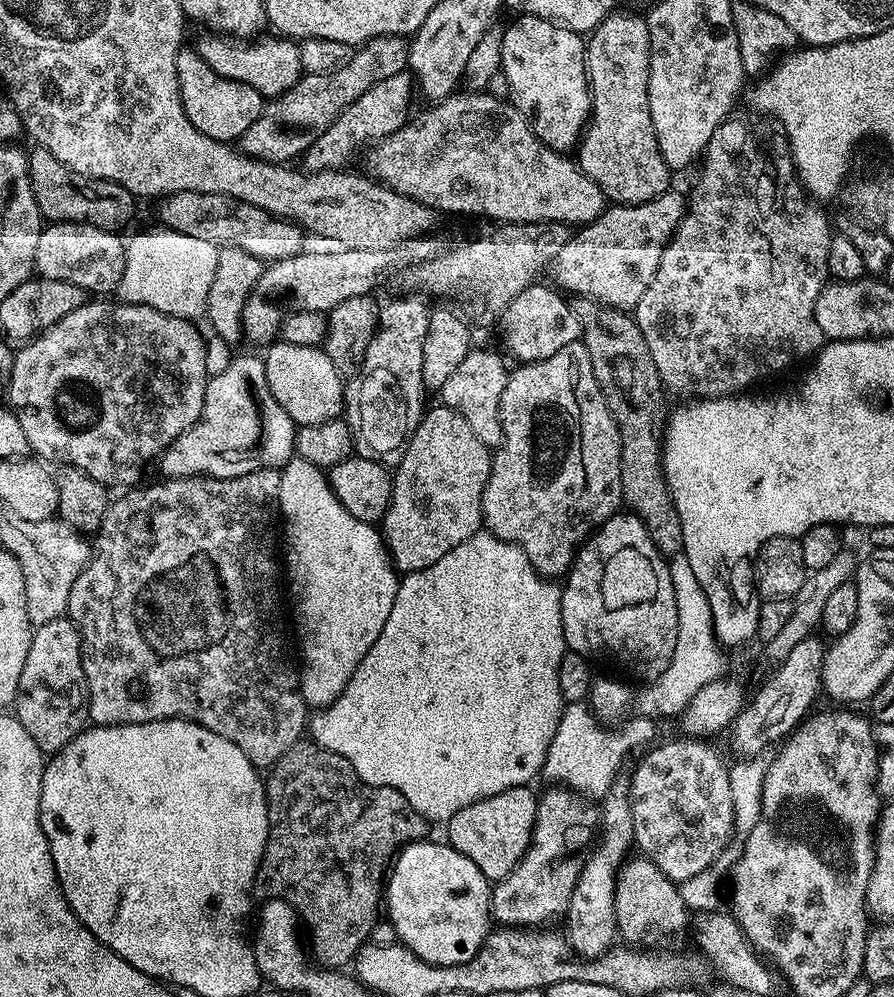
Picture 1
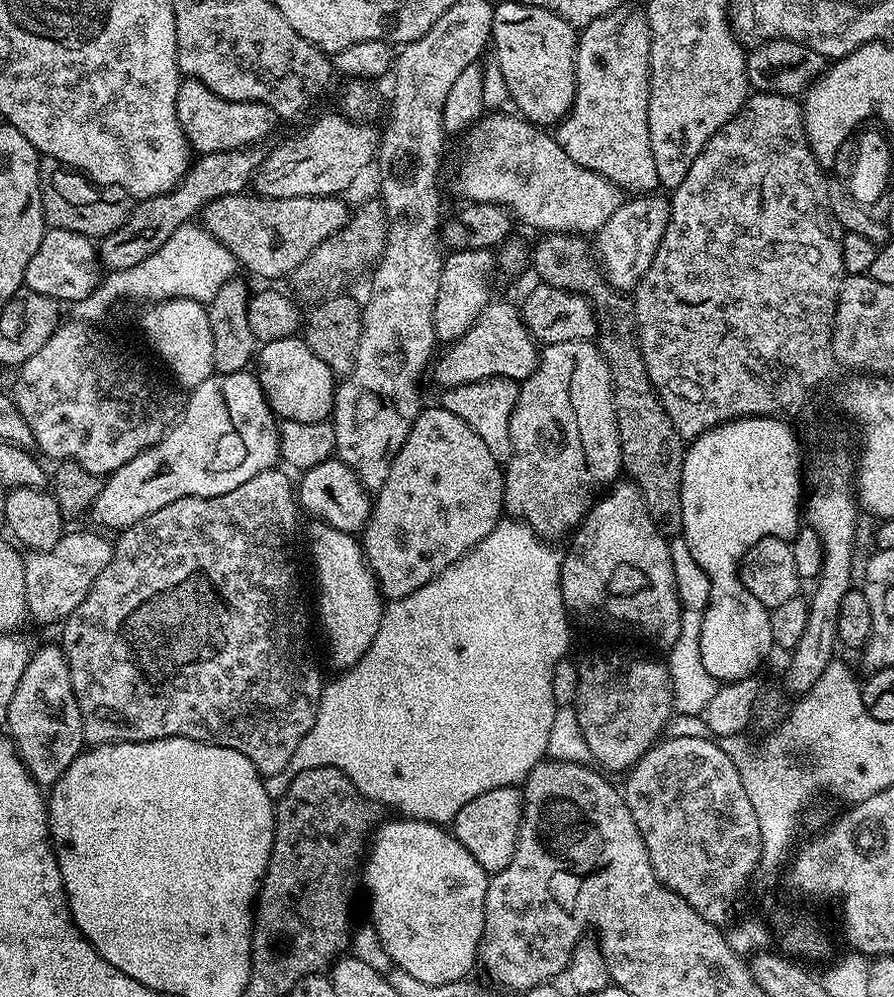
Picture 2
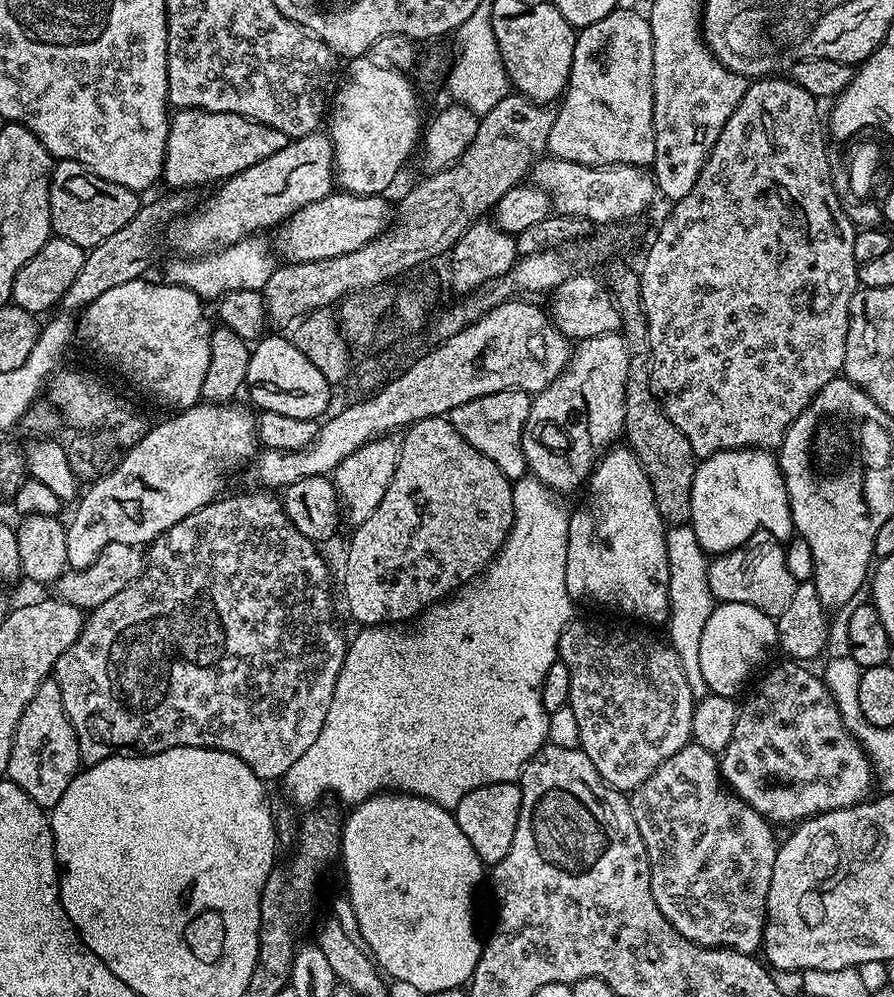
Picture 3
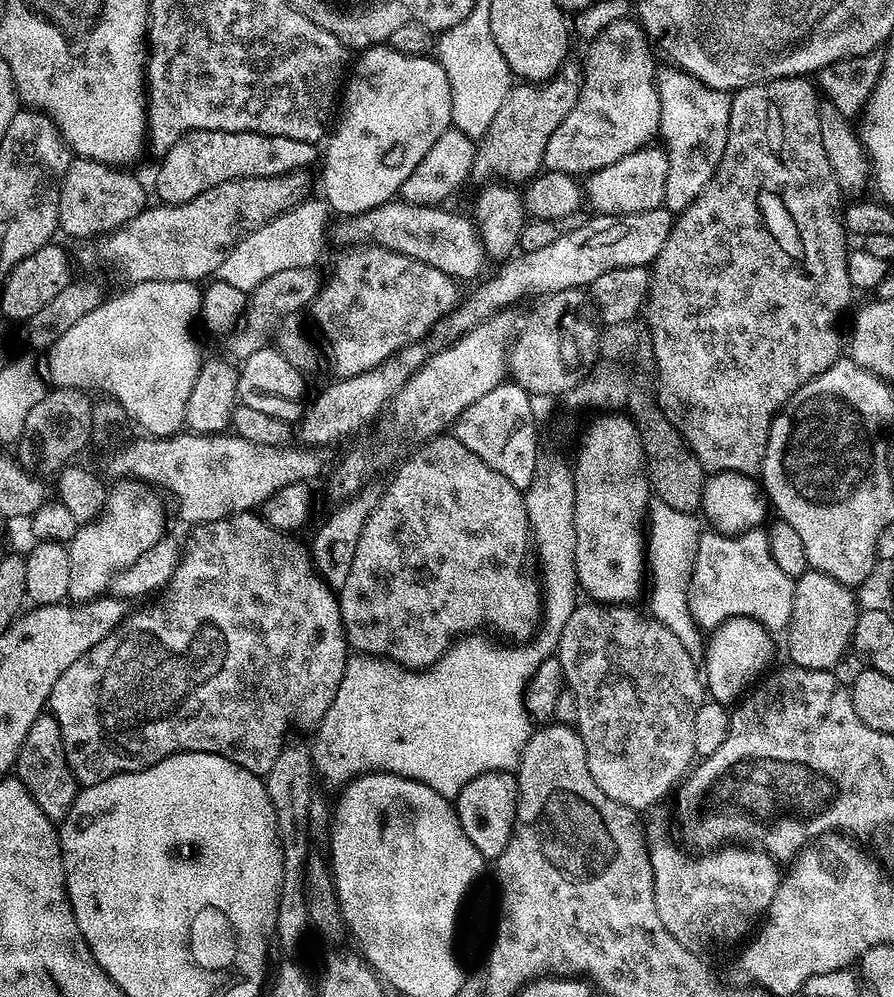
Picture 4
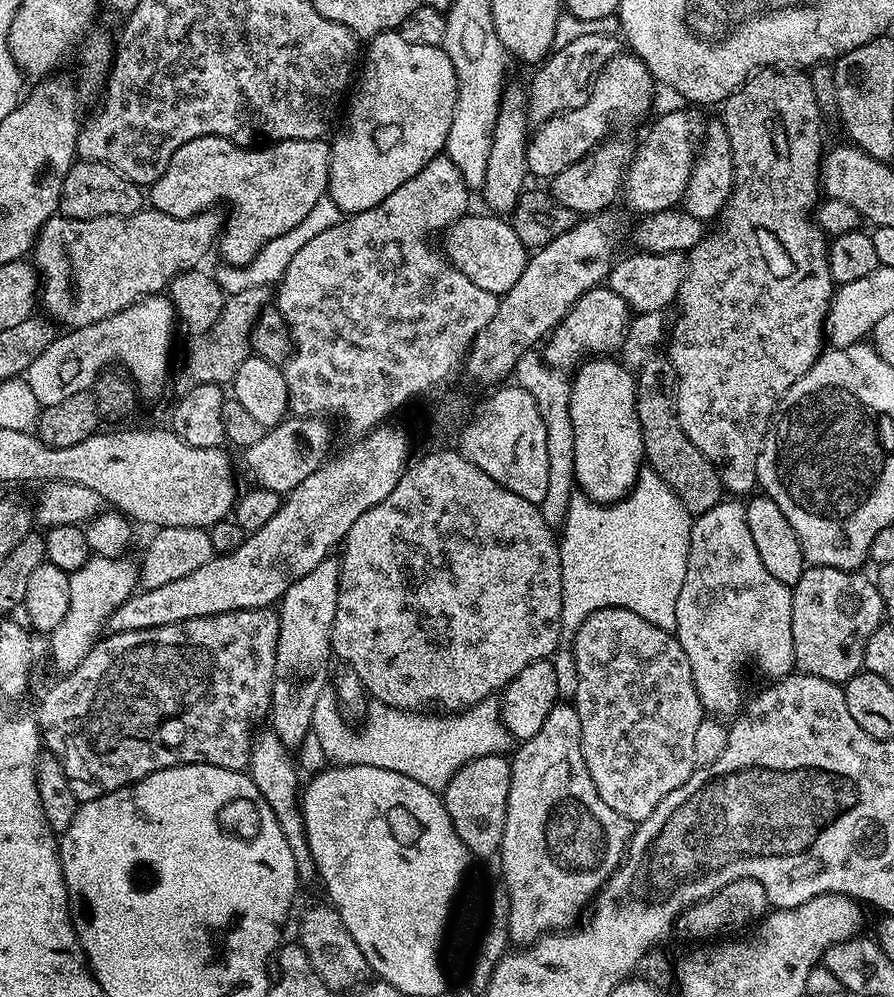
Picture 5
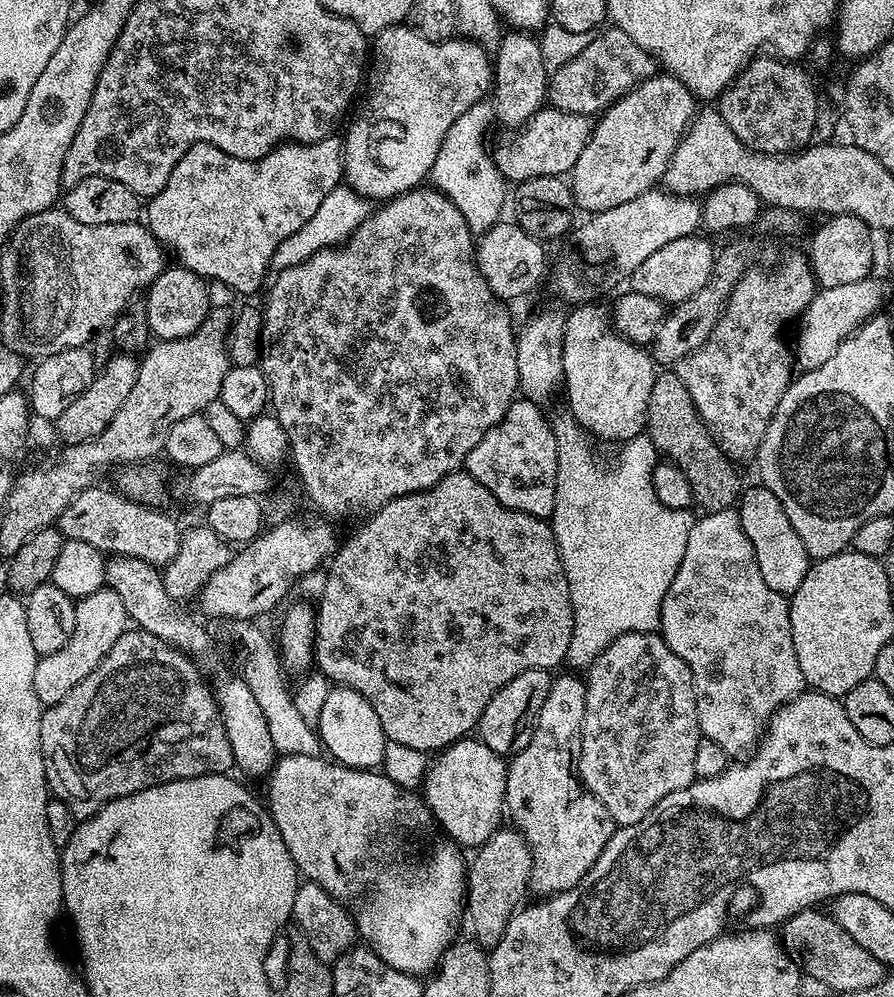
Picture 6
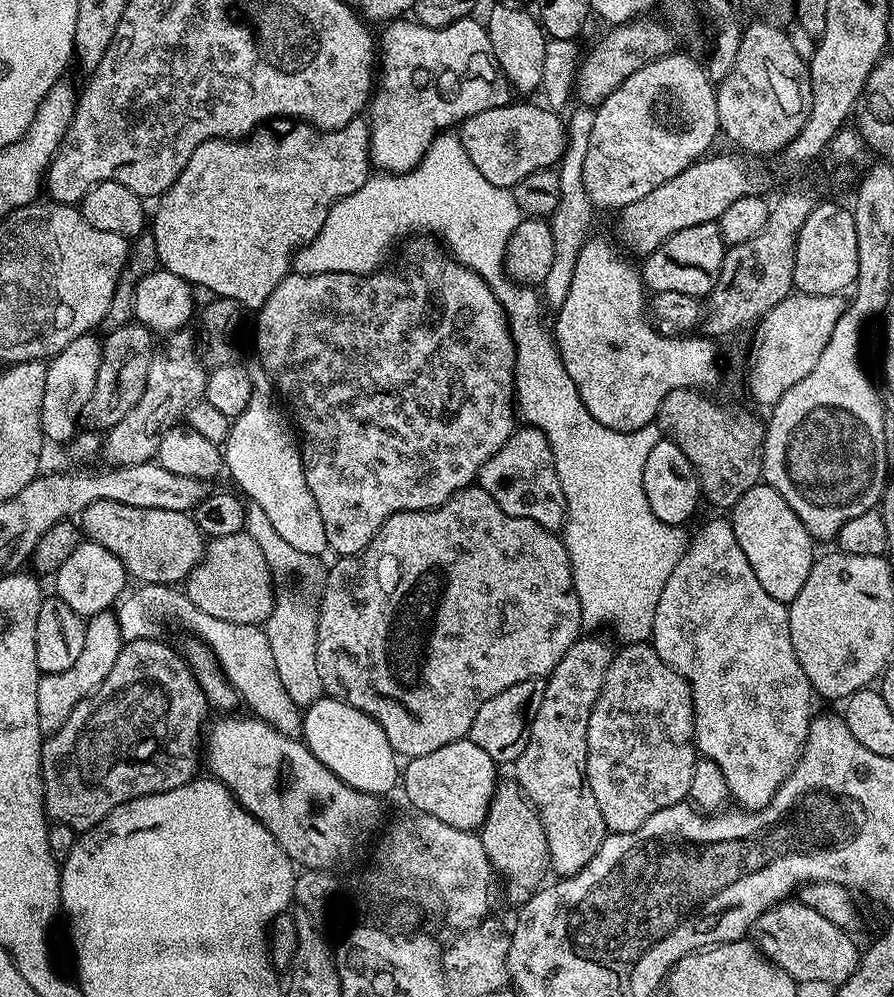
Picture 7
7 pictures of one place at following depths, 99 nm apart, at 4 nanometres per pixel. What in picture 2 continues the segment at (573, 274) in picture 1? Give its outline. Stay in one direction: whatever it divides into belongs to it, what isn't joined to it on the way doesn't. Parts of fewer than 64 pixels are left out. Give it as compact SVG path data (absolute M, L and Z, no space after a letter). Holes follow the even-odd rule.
M640 194L625 199L600 231L595 233L594 252L604 277L612 287L634 290L640 285L646 270L650 270L650 262L654 262L654 254L658 254L658 246L662 242L662 234L666 234L671 213L665 197L663 200L660 194Z

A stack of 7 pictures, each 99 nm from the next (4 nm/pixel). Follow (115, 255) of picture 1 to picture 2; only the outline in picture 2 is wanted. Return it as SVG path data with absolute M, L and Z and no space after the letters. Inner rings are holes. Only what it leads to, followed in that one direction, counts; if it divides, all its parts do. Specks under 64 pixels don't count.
M48 228L42 242L36 245L34 258L28 260L22 284L25 289L52 296L56 301L75 302L89 296L101 279L100 253L89 237L61 228Z

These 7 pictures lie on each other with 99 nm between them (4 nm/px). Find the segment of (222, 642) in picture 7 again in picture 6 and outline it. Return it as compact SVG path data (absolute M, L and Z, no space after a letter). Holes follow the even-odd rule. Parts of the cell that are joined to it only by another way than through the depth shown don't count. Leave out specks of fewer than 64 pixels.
M238 620L231 625L240 648L244 651L244 669L242 675L246 686L250 686L262 714L266 717L266 724L270 726L270 736L274 738L274 746L280 756L319 756L322 745L317 729L306 724L301 711L295 705L293 689L289 686L289 677L282 663L277 645L259 628L259 623L250 620Z

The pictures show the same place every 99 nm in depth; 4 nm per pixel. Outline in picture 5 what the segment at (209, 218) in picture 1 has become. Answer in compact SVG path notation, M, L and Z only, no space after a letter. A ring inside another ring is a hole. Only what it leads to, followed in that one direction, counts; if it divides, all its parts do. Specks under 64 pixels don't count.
M469 214L450 225L442 236L442 251L455 268L462 270L462 274L474 282L474 286L503 294L510 290L510 286L514 286L514 282L518 282L518 278L522 278L522 270L526 270L530 252L503 215L487 215Z

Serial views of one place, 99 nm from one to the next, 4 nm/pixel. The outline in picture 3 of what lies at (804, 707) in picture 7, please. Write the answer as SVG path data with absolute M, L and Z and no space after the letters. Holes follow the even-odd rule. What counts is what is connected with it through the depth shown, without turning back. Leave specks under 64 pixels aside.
M766 531L755 532L742 546L717 555L708 565L708 585L717 601L742 602L777 617L786 610L798 581L786 567L786 554L781 537Z

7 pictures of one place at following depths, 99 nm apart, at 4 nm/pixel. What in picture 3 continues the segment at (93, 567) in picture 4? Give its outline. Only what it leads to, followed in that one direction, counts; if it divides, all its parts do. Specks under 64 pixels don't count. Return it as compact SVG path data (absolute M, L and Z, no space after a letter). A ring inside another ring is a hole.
M201 402L172 414L169 420L147 429L137 444L119 457L118 463L107 476L91 481L75 505L72 521L67 521L66 554L68 563L79 570L91 564L106 546L111 544L151 545L170 526L182 522L190 514L202 510L225 491L224 476L235 468L251 461L258 452L256 416L251 407L243 408L240 402L210 404Z

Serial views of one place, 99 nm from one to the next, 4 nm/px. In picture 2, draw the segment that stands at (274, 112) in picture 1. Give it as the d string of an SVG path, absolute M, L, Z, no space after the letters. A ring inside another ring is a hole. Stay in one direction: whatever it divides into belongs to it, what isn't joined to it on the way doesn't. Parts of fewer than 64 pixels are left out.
M253 146L242 148L239 152L210 152L201 155L189 167L188 173L181 178L179 186L173 192L139 201L133 207L130 218L126 218L124 225L99 241L101 265L113 272L138 266L138 262L154 254L154 250L158 250L158 246L162 246L162 242L166 242L166 238L174 234L174 230L199 217L207 204L223 196L243 193L244 183L247 180L249 183L250 177L264 161L266 152L262 149L263 147Z

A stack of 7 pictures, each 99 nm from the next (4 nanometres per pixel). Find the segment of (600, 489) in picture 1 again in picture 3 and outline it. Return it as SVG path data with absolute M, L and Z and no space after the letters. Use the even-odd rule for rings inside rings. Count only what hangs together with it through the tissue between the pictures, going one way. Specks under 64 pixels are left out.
M611 332L610 334L598 334L598 338L586 338L579 341L573 347L572 357L568 360L568 365L562 370L562 374L558 374L558 378L554 378L554 382L550 382L548 386L543 388L541 392L532 396L532 405L530 406L530 414L526 418L526 426L524 433L520 439L520 445L524 451L524 461L528 463L528 472L540 479L546 487L551 488L557 494L563 492L572 492L576 487L583 485L591 476L593 468L596 467L597 460L617 443L616 439L621 439L624 431L624 415L626 414L626 390L624 384L628 381L628 357L630 353L628 344L625 342L620 332Z

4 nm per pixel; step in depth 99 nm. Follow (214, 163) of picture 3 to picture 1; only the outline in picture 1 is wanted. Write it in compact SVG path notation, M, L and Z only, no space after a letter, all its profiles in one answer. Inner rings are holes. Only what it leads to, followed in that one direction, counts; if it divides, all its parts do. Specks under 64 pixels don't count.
M181 47L178 58L178 90L182 98L182 106L186 110L186 118L194 122L202 134L206 134L215 140L225 142L239 141L240 135L264 112L265 97L260 95L254 86L246 86L237 80L222 78L198 55L195 47Z

